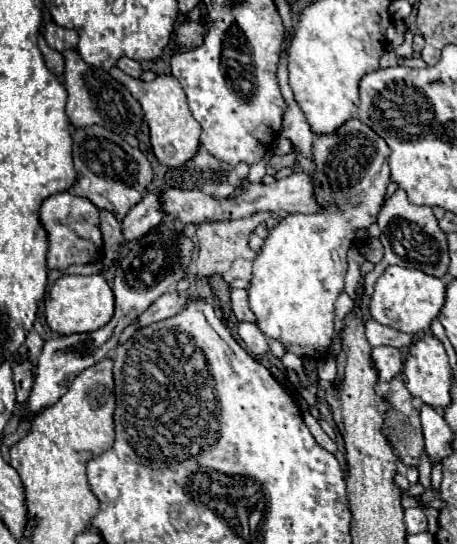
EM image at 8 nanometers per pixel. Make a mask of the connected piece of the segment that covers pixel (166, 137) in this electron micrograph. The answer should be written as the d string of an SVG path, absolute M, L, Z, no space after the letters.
M112 67L110 75L116 77L116 81L120 81L132 93L132 97L136 97L136 101L140 101L140 105L144 109L144 119L150 129L150 145L152 145L152 151L154 151L156 159L160 161L160 165L182 167L186 161L190 161L198 153L200 125L194 121L194 117L188 109L188 103L186 103L184 89L182 89L180 81L176 81L176 77L160 75L154 81L146 83L146 81L128 77L118 67Z

